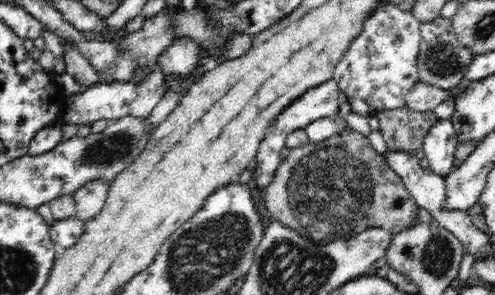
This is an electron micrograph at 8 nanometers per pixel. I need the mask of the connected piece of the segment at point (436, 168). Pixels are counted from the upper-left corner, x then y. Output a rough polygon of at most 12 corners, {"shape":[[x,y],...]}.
{"shape":[[438,119],[423,138],[431,171],[453,172],[458,135],[451,119]]}

